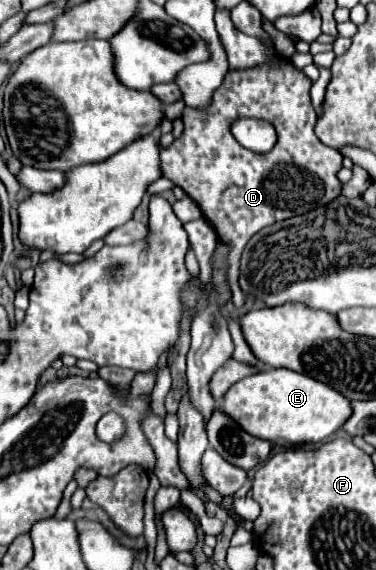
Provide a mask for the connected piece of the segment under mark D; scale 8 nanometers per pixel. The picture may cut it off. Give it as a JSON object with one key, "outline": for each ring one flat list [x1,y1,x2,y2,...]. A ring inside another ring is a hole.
{"outline":[[271,41,261,43,271,51,269,61,255,69,229,71,207,109,185,107,181,117,185,123,183,135,161,151,163,177,181,187,211,223,217,239,231,245,227,281,231,281,235,307,241,307,245,301,237,283,239,257,245,243,273,221,303,215,341,195,337,171,342,167,343,156,323,145,313,133,317,121,309,97,313,83,289,59,279,57],[239,117,269,121,277,131,275,147,261,155,239,145,231,135,231,125]]}

